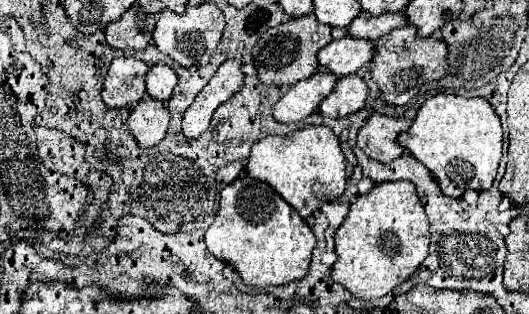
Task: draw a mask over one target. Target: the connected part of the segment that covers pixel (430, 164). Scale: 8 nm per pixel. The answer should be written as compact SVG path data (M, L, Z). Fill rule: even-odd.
M433 95L417 111L409 131L397 137L417 161L421 161L441 191L459 199L467 189L485 191L491 187L503 147L501 121L487 99L465 99L459 95Z

